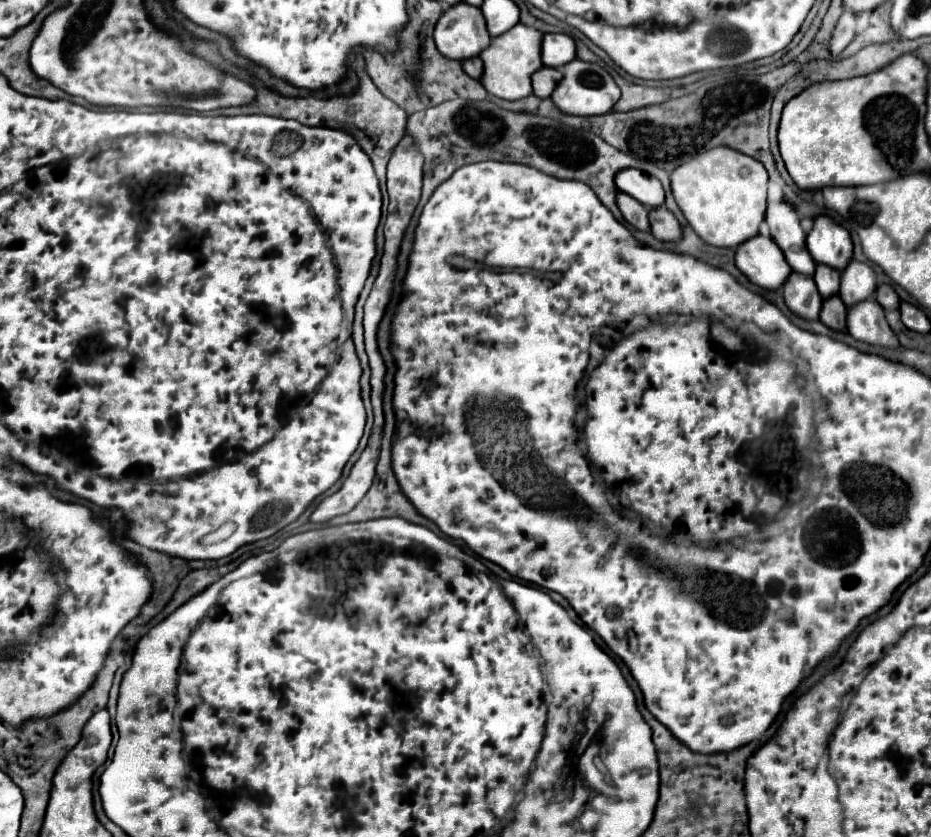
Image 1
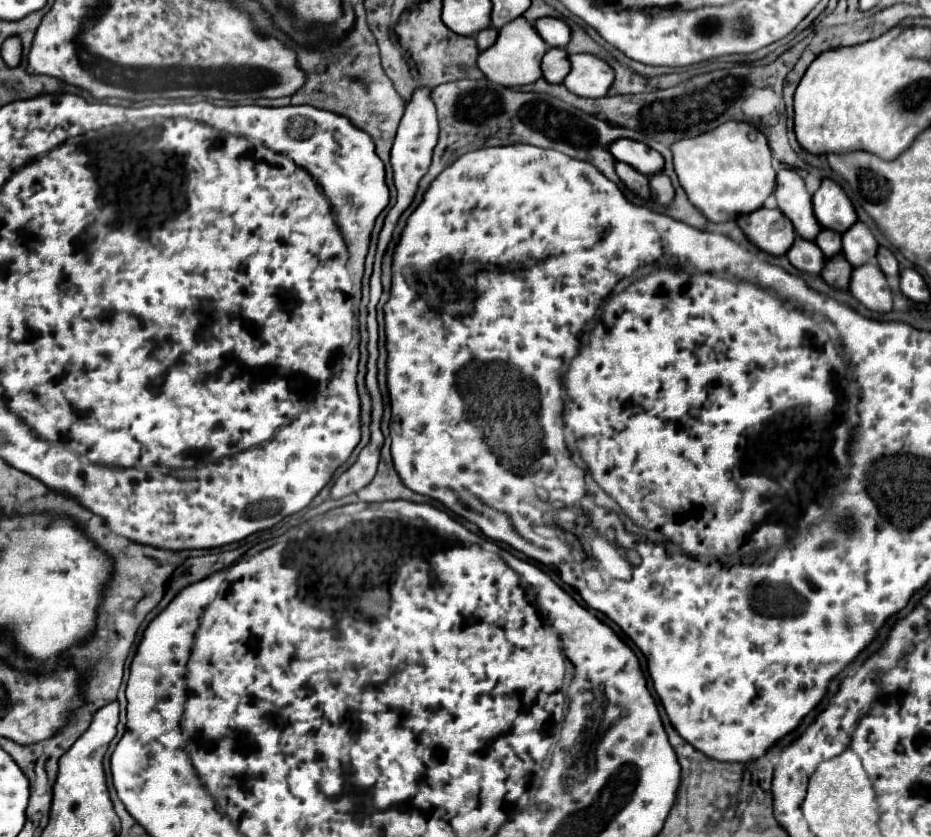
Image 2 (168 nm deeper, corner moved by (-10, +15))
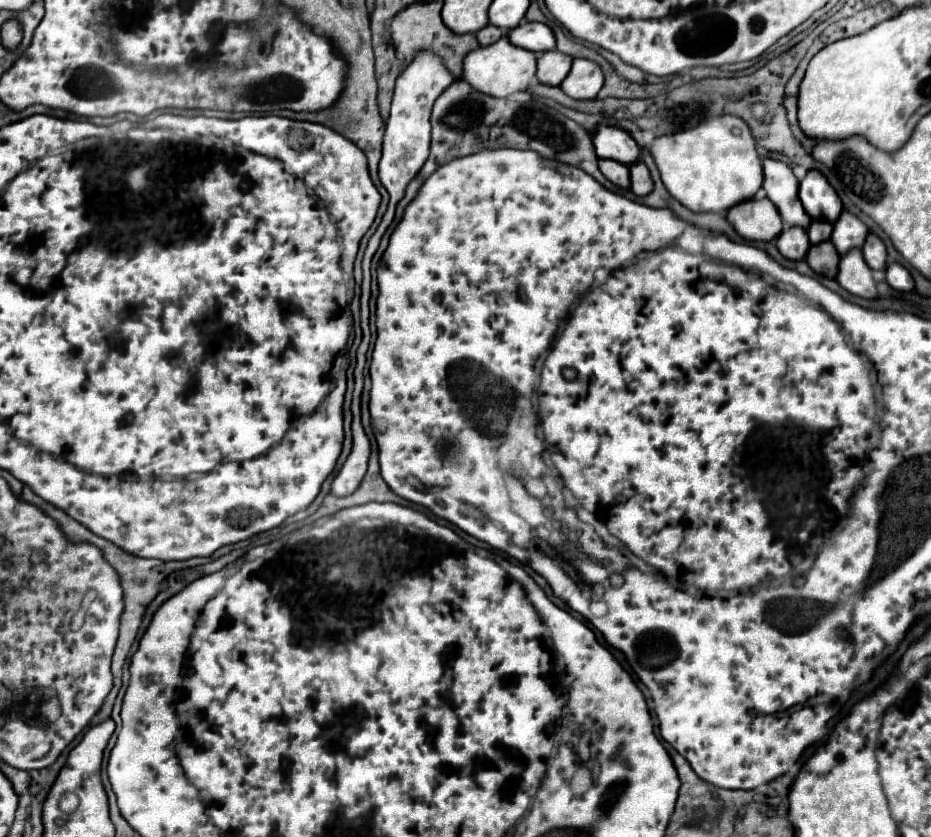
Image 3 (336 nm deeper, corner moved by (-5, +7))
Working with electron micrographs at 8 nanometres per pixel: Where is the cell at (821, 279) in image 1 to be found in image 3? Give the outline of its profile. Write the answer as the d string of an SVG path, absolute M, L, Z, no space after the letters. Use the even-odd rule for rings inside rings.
M811 221L811 227L807 229L811 245L819 245L823 241L829 241L831 239L831 229L833 229L833 225L827 223L827 221Z

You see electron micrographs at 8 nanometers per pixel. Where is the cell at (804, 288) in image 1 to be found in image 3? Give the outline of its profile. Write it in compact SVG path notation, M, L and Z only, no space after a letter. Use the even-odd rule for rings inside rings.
M791 227L785 229L779 237L777 237L777 249L783 257L791 259L791 261L803 261L807 257L807 249L811 247L809 239L807 239L807 231L803 231L801 227Z

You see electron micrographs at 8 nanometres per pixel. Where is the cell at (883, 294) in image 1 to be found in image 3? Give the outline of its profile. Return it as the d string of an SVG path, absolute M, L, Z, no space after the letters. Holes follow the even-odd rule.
M869 233L865 245L863 245L863 257L865 257L865 263L871 267L871 269L877 269L877 271L885 271L887 267L887 251L885 251L885 245L883 241Z

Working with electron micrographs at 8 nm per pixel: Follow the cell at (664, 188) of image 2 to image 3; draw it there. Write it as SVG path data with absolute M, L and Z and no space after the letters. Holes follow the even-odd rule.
M643 161L631 165L631 191L639 197L645 197L653 191L653 181L651 181L649 169L645 167Z

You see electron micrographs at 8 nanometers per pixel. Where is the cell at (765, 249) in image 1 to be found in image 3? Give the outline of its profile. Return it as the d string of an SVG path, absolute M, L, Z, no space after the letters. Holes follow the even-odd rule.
M751 199L727 211L729 223L743 239L775 241L783 231L779 211L769 199Z

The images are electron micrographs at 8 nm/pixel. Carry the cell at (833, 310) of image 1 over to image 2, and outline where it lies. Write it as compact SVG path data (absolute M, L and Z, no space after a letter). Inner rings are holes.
M842 253L826 259L824 269L822 269L822 279L838 289L848 289L850 283L850 273L852 273L852 265L848 265L846 257Z

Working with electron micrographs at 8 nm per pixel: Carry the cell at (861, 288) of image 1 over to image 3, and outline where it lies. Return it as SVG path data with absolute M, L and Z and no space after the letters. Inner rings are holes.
M843 211L837 219L837 223L833 225L831 241L843 257L843 253L849 253L851 249L861 249L863 241L867 239L867 233L869 233L869 229L865 223L861 223L855 215Z

